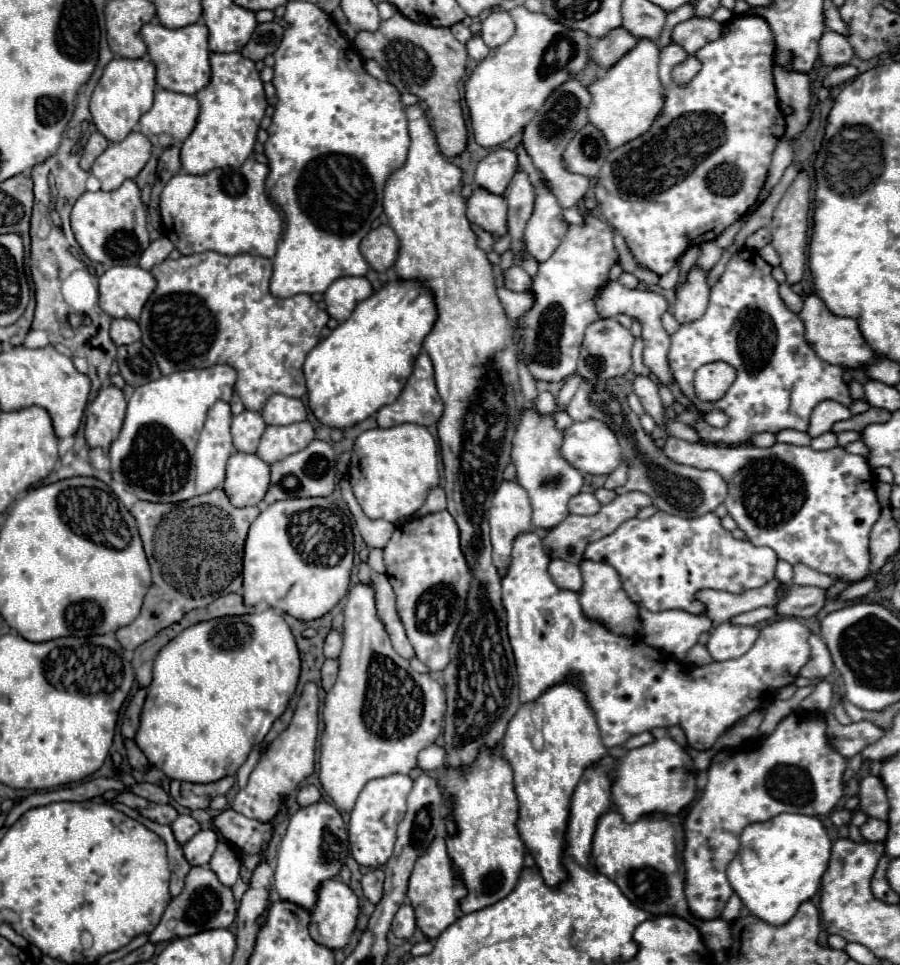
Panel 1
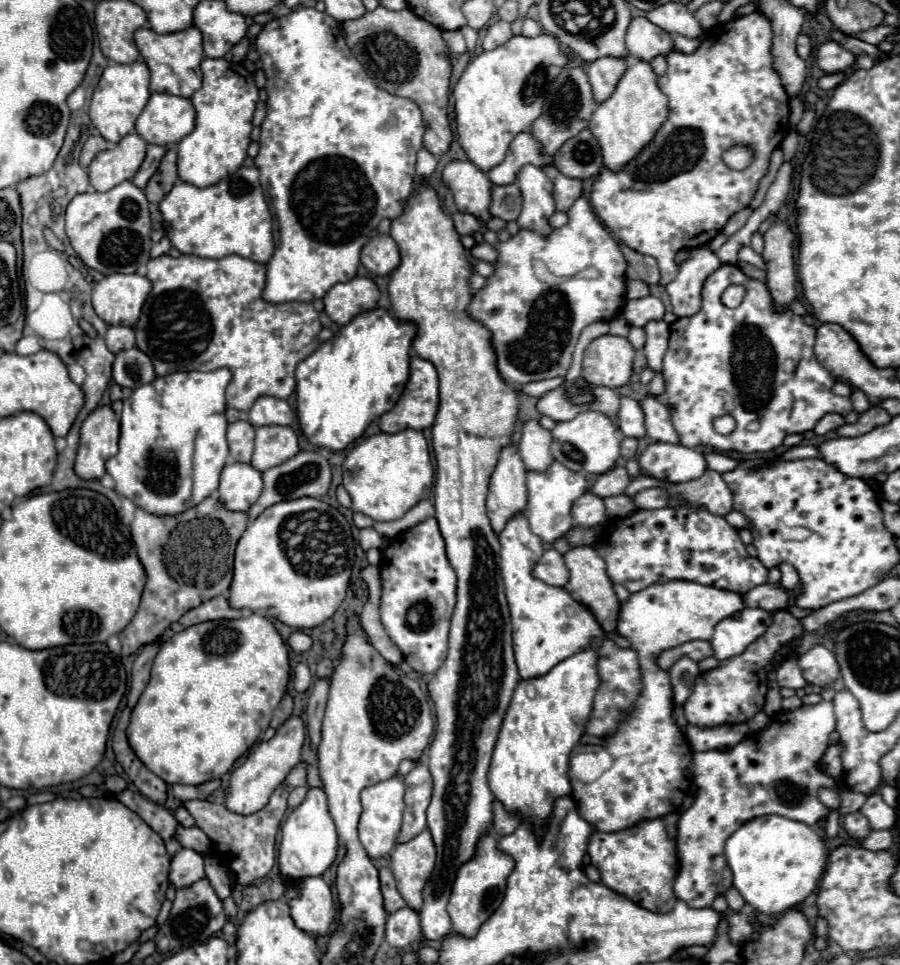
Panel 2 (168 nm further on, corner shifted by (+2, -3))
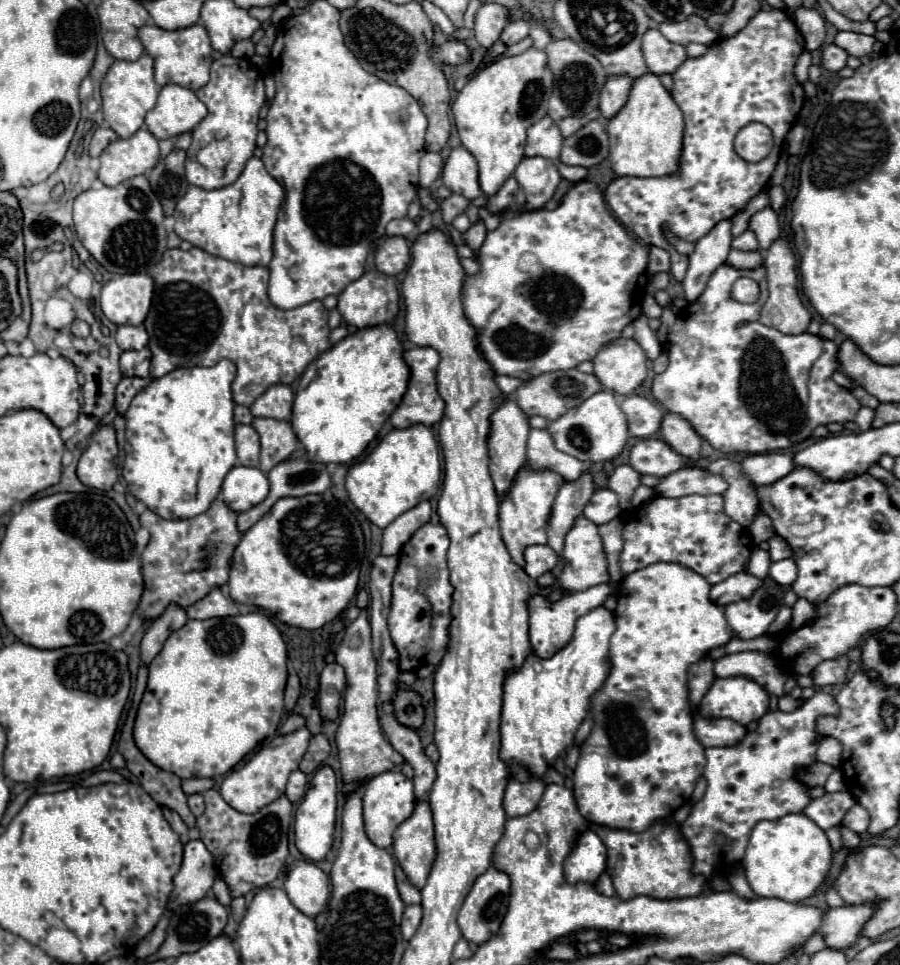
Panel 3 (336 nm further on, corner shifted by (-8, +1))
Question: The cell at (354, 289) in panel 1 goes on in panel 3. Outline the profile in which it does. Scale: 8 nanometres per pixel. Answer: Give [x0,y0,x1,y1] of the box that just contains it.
[337,272,399,328]

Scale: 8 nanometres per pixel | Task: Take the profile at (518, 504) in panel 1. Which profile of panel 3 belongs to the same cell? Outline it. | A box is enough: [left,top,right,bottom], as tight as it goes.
[489,400,529,500]

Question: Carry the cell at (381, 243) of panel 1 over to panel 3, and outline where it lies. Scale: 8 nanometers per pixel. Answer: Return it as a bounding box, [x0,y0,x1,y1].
[375,236,411,276]

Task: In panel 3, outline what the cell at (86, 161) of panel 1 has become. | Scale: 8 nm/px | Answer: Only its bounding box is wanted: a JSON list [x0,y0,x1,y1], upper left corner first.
[89,128,119,158]

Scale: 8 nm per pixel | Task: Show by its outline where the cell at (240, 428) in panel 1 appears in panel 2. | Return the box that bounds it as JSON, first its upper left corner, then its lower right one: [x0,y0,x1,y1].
[227,420,255,462]

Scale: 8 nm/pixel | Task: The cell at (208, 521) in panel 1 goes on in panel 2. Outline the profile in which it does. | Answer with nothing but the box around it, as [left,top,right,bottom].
[119,496,247,656]

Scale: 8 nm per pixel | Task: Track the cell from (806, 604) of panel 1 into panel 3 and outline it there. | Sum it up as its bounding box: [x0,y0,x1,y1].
[711,572,763,606]

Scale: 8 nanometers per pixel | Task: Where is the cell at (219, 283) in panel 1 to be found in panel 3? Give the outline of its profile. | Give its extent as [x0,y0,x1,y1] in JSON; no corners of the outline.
[145,248,331,406]

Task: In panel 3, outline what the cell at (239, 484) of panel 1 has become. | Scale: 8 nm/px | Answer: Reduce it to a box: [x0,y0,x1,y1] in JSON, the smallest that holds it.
[221,466,269,512]

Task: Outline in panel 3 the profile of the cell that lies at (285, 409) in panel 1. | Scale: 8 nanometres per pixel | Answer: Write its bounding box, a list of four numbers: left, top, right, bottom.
[251,384,293,420]

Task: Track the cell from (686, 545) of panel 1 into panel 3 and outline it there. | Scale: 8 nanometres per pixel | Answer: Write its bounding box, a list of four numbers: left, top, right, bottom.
[619,494,751,584]

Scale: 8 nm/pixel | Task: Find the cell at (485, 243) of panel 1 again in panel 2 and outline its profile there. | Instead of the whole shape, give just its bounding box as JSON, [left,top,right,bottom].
[453,212,481,236]

